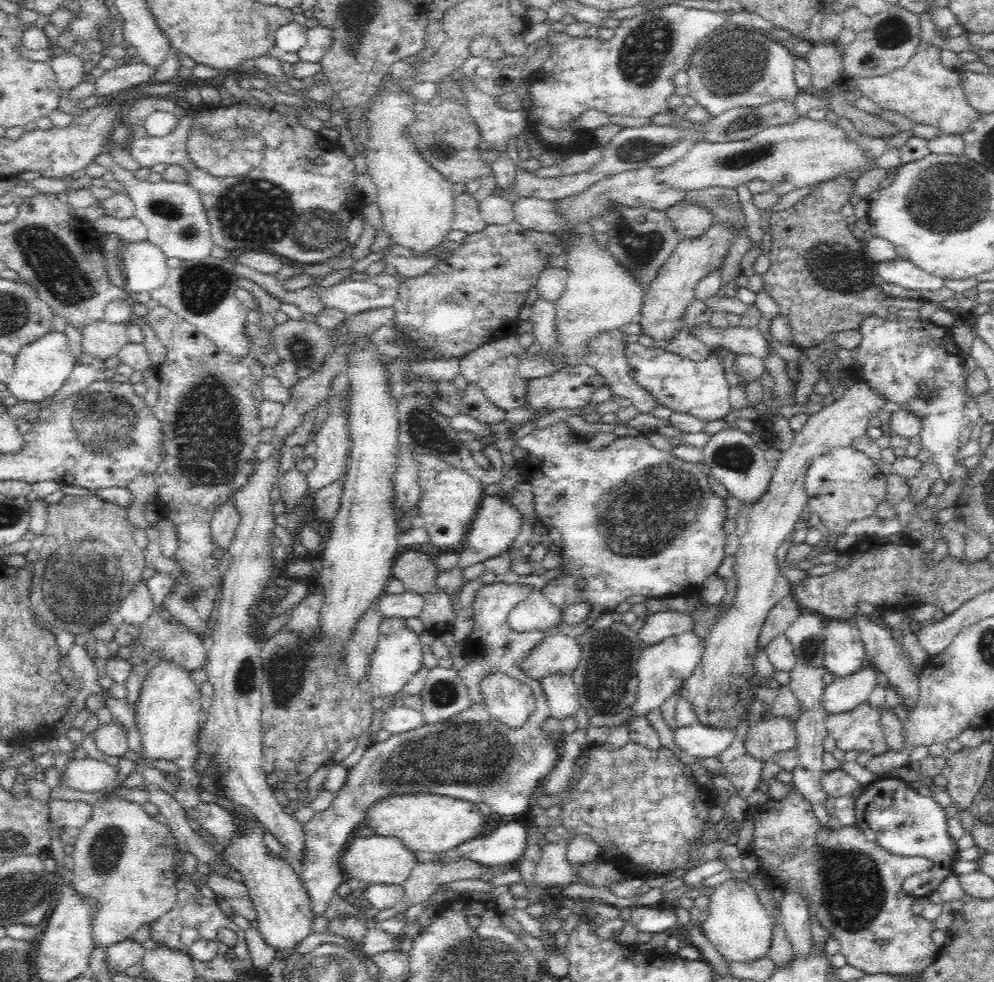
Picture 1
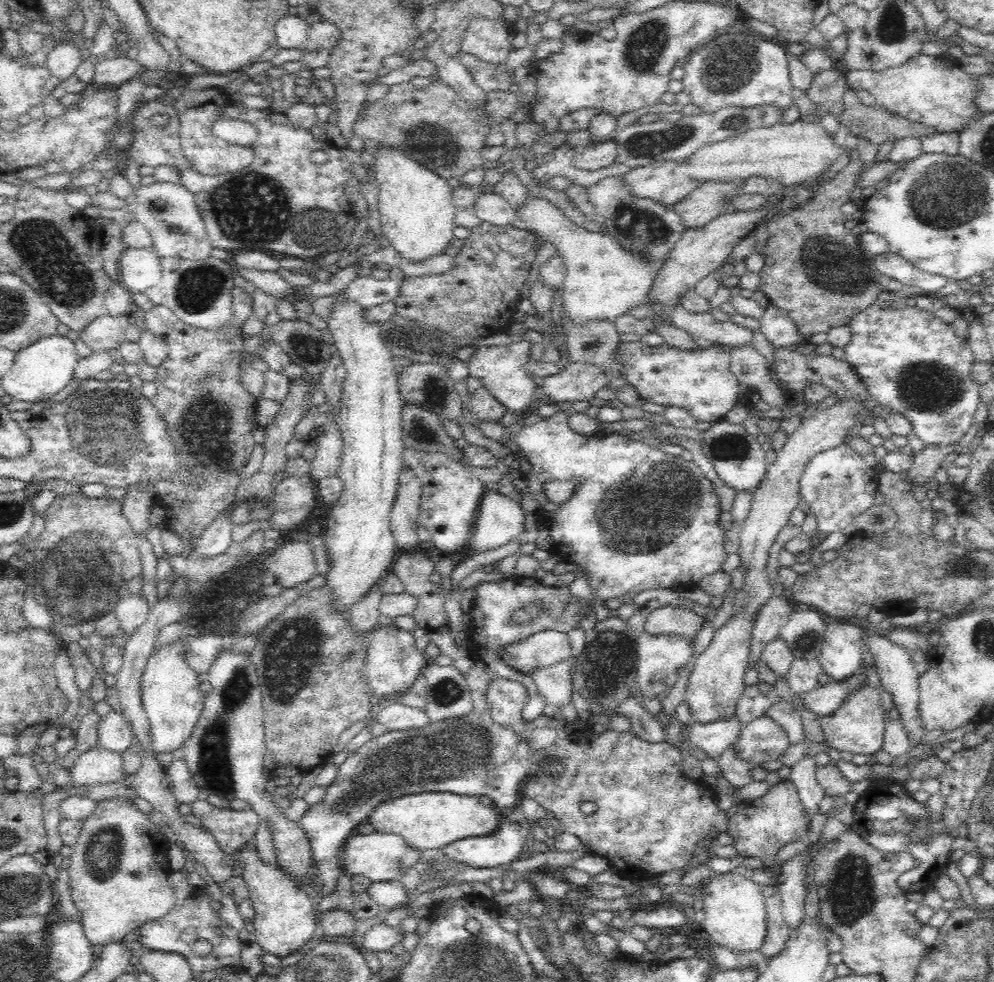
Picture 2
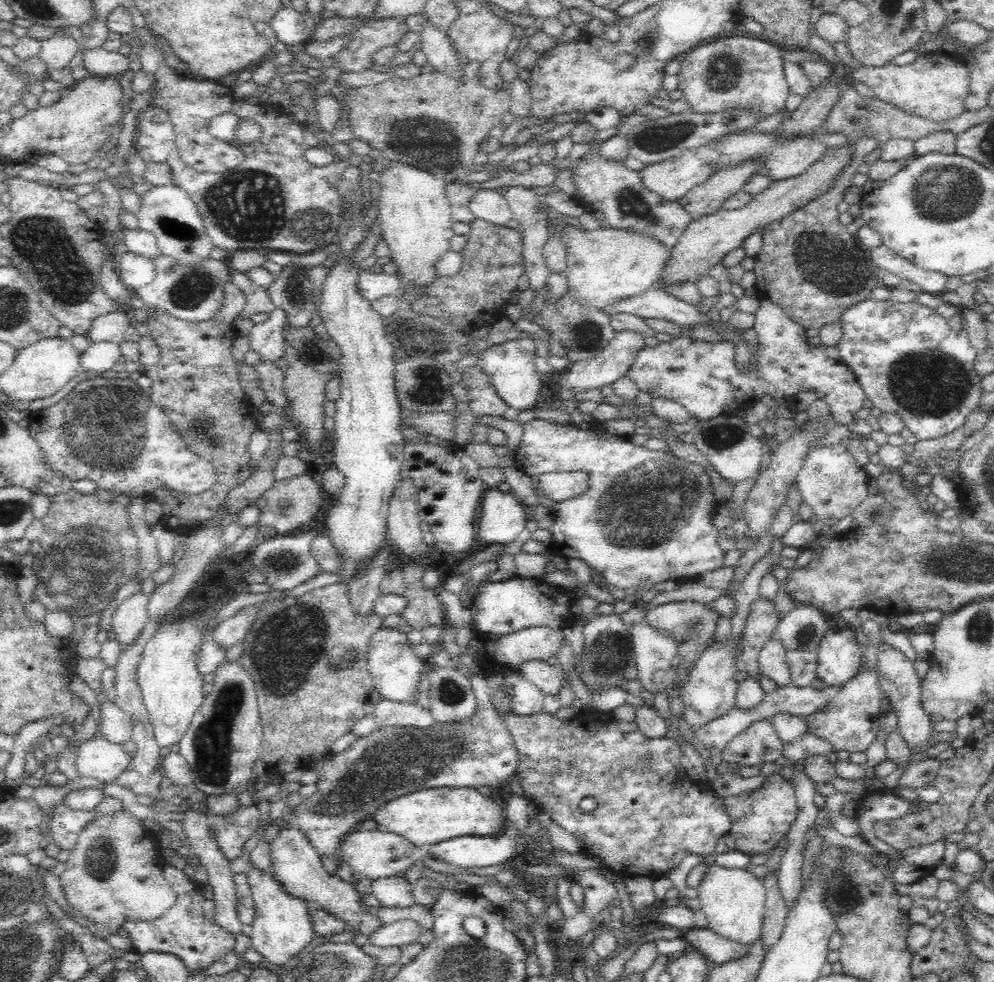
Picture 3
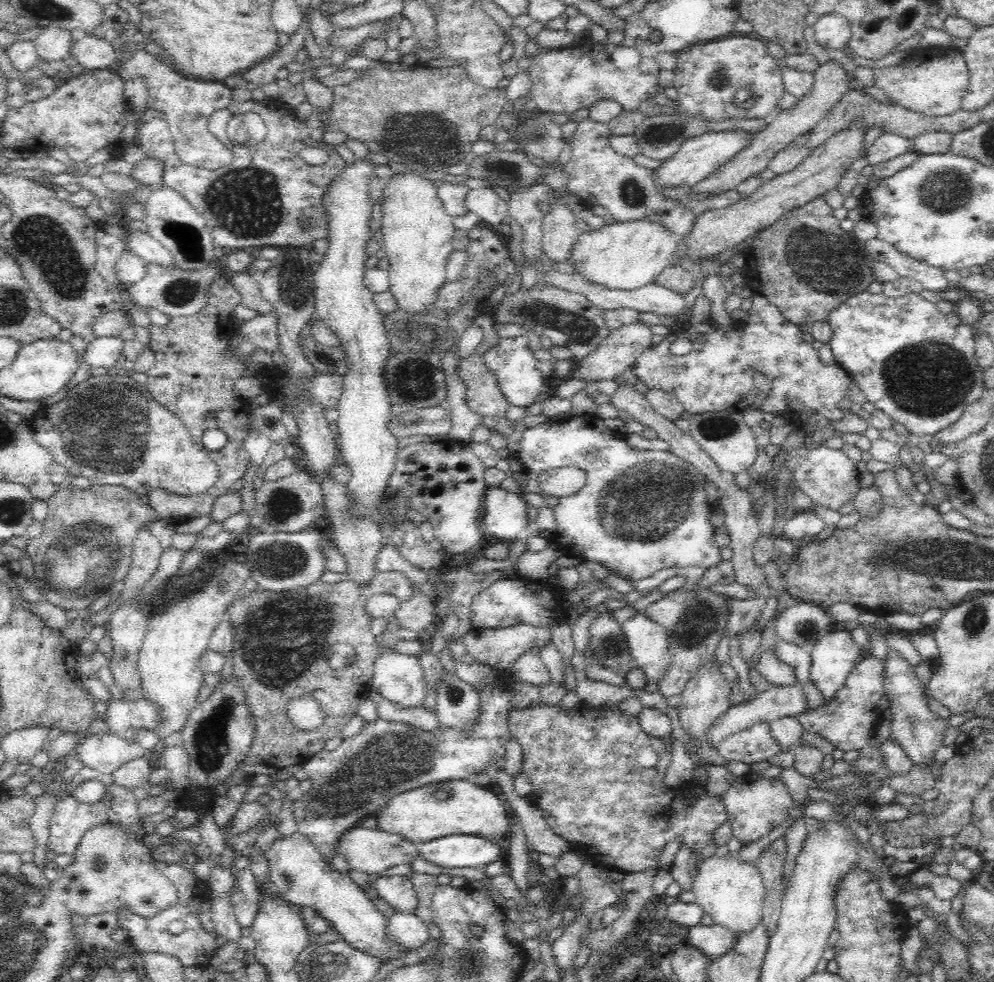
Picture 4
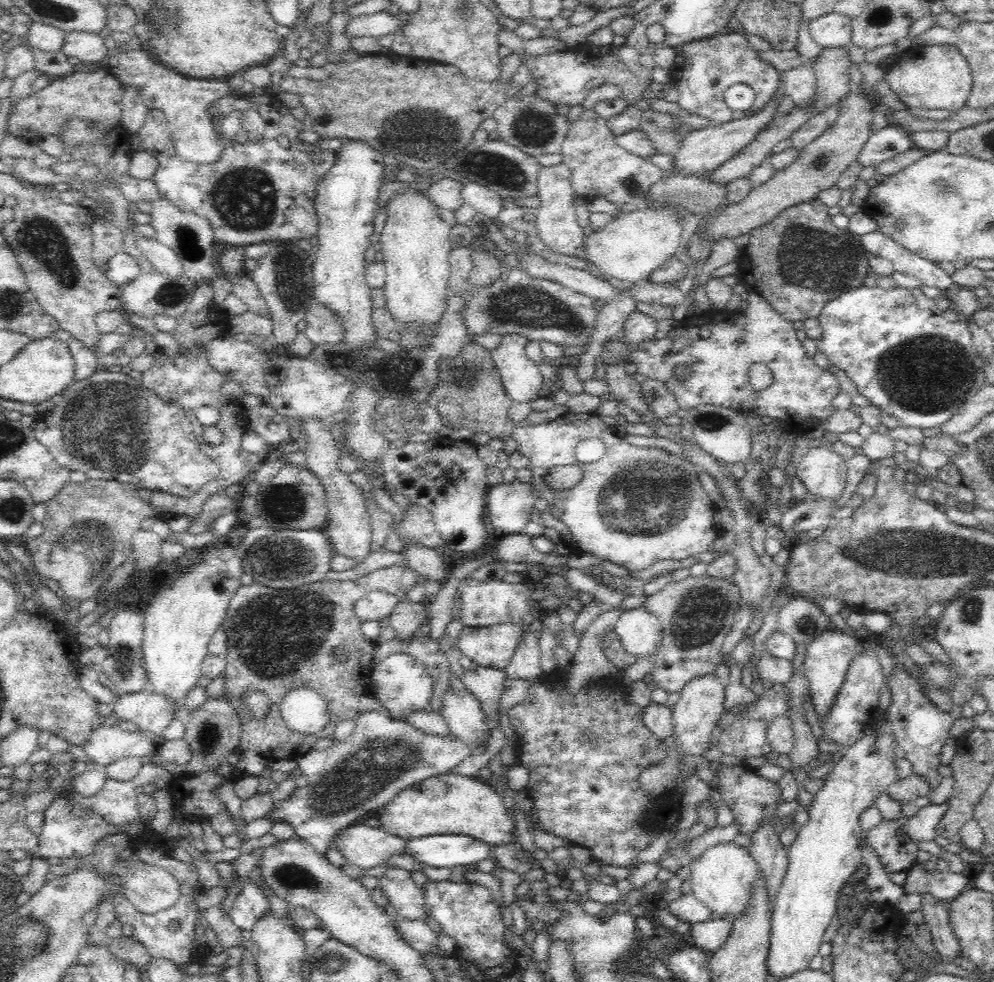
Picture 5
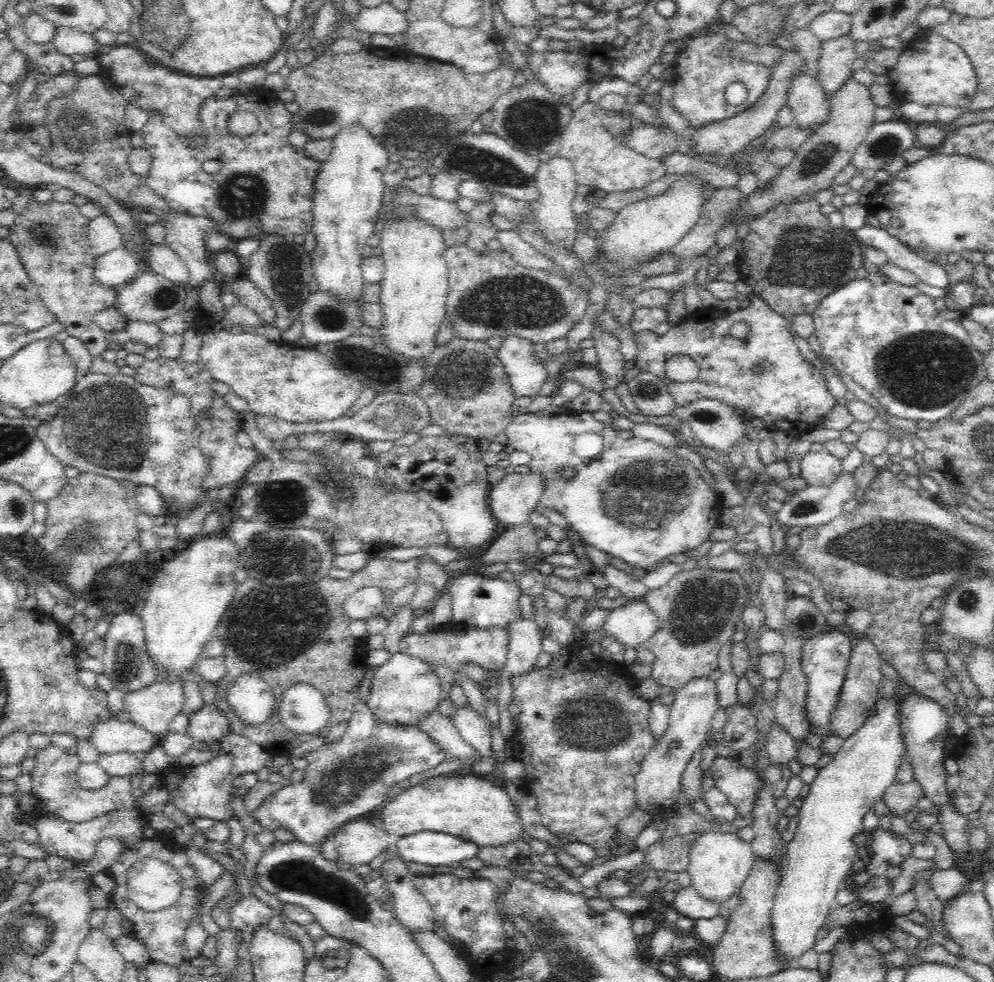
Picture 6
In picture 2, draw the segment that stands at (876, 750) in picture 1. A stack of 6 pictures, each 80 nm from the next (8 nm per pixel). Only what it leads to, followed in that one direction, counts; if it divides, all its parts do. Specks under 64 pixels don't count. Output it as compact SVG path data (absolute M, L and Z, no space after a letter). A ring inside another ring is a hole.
M868 684L864 690L854 694L840 708L829 715L818 718L822 732L826 735L826 744L842 752L852 755L876 755L883 750L884 744L884 722L886 712L882 709L880 694L882 690L875 690Z

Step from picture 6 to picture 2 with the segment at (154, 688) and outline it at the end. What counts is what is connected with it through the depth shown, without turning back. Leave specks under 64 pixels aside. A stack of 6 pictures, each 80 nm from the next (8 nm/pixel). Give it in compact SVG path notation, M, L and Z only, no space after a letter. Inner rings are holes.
M113 709L101 719L97 731L97 745L109 752L122 755L131 744L132 731L122 713Z

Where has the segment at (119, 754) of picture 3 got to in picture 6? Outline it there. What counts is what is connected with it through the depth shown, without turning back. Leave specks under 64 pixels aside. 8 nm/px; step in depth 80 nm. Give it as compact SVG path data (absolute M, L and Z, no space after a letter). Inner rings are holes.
M114 718L97 724L94 733L88 741L100 756L128 753L142 757L156 748L160 738L152 735L150 732L145 732L140 725L136 725L132 721L124 723Z

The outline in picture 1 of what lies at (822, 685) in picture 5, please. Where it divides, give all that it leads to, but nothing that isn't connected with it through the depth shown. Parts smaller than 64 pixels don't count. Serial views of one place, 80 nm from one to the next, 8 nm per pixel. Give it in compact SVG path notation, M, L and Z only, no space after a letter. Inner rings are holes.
M832 619L824 626L824 665L838 677L850 676L868 665L857 626Z

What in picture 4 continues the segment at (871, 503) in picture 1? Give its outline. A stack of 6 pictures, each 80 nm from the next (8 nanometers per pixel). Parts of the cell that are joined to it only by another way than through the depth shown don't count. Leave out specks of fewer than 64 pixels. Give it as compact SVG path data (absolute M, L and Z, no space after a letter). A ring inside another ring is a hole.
M822 445L811 449L794 471L795 486L811 500L811 510L828 508L838 512L845 504L853 504L860 487L860 472L842 449Z

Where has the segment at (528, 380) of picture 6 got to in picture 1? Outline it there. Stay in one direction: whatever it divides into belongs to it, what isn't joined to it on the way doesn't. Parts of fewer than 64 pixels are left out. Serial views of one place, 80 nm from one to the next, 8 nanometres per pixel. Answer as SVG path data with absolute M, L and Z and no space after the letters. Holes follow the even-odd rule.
M516 334L497 340L467 354L459 359L459 374L468 385L476 385L488 403L504 411L523 408L526 403L527 380L518 373L518 362L526 354L527 348L520 345Z

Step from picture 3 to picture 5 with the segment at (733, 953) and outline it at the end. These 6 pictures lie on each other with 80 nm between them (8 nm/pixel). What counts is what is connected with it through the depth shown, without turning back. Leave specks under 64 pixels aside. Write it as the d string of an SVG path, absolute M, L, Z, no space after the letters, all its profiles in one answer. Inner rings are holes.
M722 919L693 924L690 929L693 946L712 955L728 940L732 927L730 921Z

